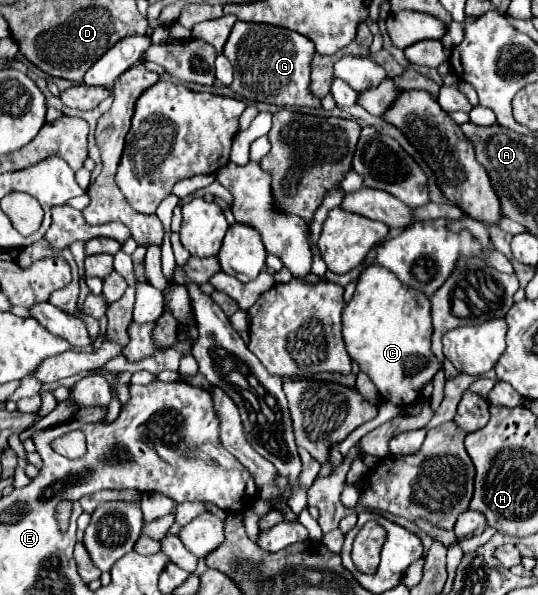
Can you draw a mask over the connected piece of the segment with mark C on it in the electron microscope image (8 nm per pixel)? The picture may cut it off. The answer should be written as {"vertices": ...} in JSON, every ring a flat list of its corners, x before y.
{"vertices":[[380,264,364,268,354,298,342,312,342,334,350,358,372,378,378,392,396,406,412,404,422,386,442,368,442,362,430,350,432,318,428,296,402,284]]}

